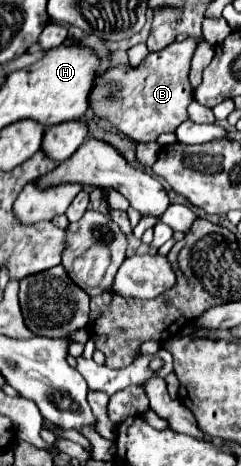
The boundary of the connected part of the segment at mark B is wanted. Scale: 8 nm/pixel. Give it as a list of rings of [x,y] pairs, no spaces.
[[[194,37],[174,41],[162,51],[148,53],[138,67],[126,63],[110,67],[106,73],[96,75],[94,87],[88,97],[90,109],[98,119],[108,121],[120,133],[132,137],[138,143],[154,141],[160,133],[172,133],[182,121],[188,119],[186,107],[192,99],[188,71],[196,45],[198,39]]]

